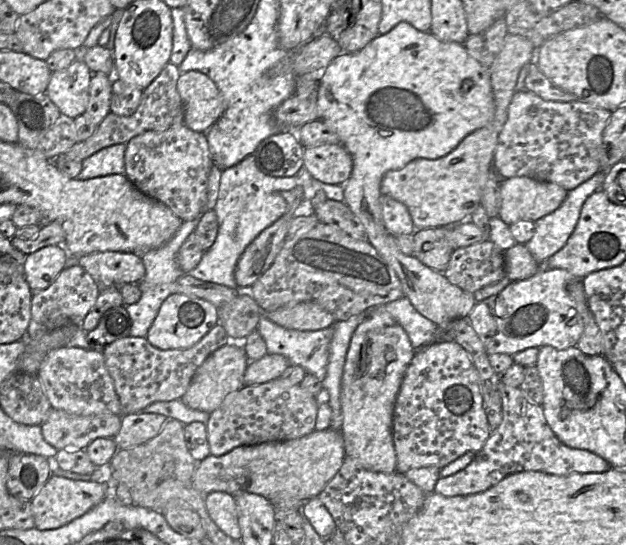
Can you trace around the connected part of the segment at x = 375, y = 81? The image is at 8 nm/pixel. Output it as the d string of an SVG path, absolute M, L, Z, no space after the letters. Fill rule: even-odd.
M400 22L389 32L377 35L362 50L341 53L329 63L318 83L317 107L319 120L333 129L353 159L352 174L344 184L344 202L360 220L368 242L395 271L404 297L421 315L438 326L467 318L476 304L473 294L453 285L442 272L431 269L398 248L395 235L388 231L382 218L380 185L388 171L400 169L417 158L441 158L454 150L467 135L492 120L495 104L489 70L471 57L463 44L441 41L430 32L421 32L407 22Z

